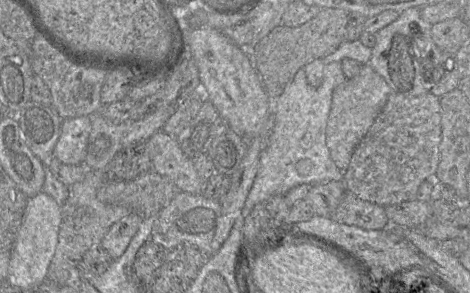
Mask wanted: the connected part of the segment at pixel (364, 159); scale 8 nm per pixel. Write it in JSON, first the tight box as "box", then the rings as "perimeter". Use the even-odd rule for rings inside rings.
{"box":[343,92,442,207],"perimeter":[[[392,92],[368,132],[352,153],[343,178],[346,191],[382,207],[414,200],[421,183],[435,178],[439,164],[439,145],[442,139],[439,99],[430,92],[419,96],[405,96]]]}

